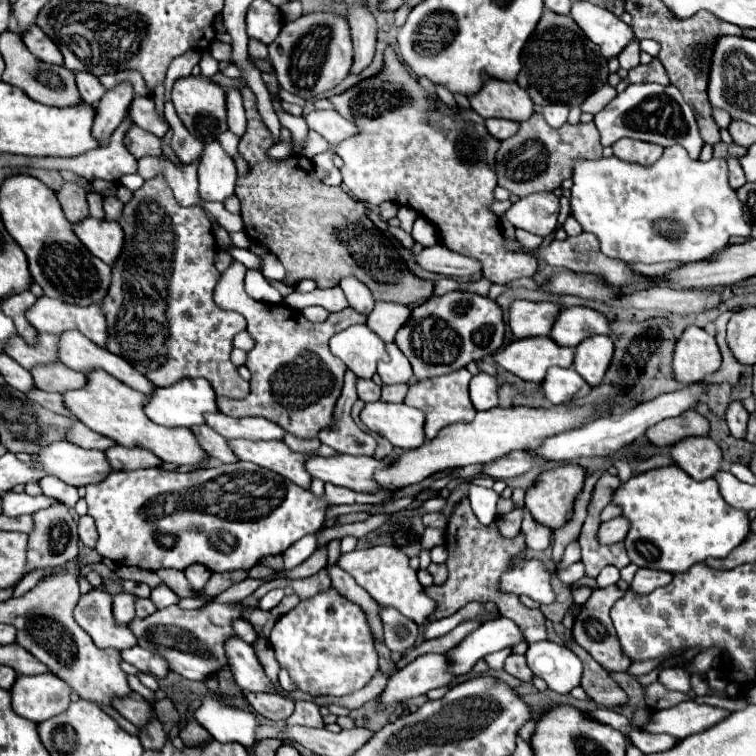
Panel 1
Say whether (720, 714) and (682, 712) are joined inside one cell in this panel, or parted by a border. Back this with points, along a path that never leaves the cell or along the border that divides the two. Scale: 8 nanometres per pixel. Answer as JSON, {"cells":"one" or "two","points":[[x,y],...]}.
{"cells":"one","points":[[701,712]]}

